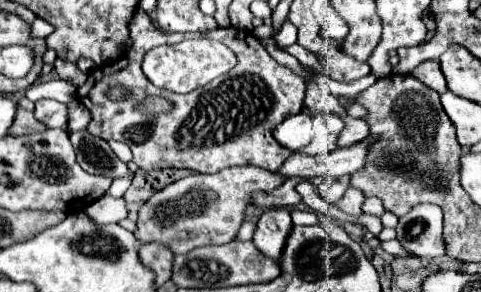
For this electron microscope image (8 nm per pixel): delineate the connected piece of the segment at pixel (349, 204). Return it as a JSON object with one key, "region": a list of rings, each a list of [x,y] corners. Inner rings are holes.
{"region":[[[350,187],[346,191],[346,195],[336,203],[336,207],[350,215],[362,215],[362,203],[364,203],[364,195],[358,189]]]}

